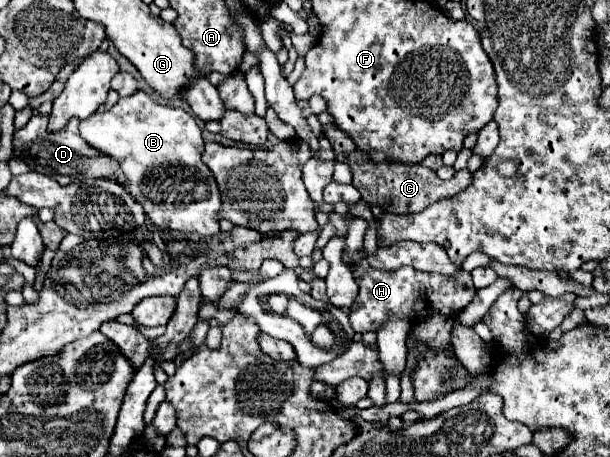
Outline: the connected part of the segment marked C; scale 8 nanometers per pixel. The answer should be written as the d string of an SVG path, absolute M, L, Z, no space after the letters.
M325 125L323 133L333 145L335 159L341 163L347 163L351 167L353 187L361 193L363 201L367 201L369 205L377 205L383 211L417 213L417 211L425 209L427 205L431 205L433 201L449 199L449 197L465 191L471 183L471 173L467 169L455 173L453 179L443 181L435 175L435 171L431 171L423 165L401 165L401 163L389 163L389 161L387 163L375 163L367 153L361 153L361 149L357 149L353 145L353 139L345 131L341 131L335 125Z

